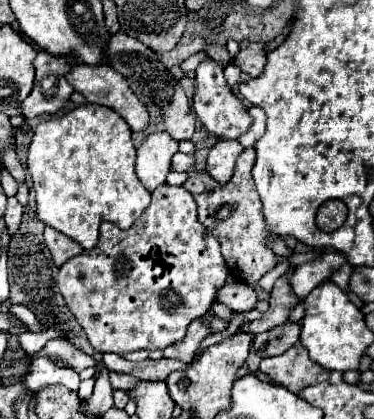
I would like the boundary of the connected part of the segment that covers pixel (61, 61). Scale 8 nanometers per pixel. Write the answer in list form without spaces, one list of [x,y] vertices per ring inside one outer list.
[[[40,51],[34,59],[36,81],[32,93],[22,101],[24,117],[32,119],[42,113],[56,113],[70,99],[74,87],[66,81],[70,63],[64,57],[52,57]]]

